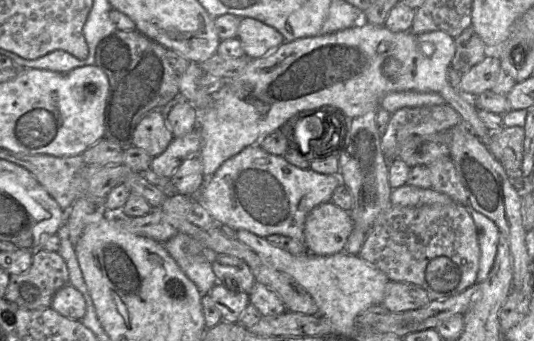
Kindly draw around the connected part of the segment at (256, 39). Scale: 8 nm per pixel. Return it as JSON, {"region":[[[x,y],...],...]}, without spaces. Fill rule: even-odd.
{"region":[[[251,17],[240,18],[236,38],[250,59],[268,54],[285,41],[277,29]]]}

